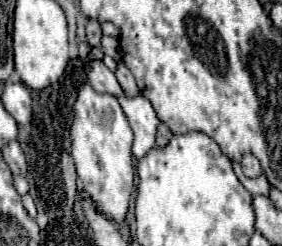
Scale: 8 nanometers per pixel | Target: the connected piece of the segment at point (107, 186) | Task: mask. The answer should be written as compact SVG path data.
M89 83L79 89L73 111L75 115L71 125L71 155L75 159L77 175L83 183L83 189L101 207L101 211L123 225L135 179L131 157L133 131L127 123L127 117L113 95L99 95Z

